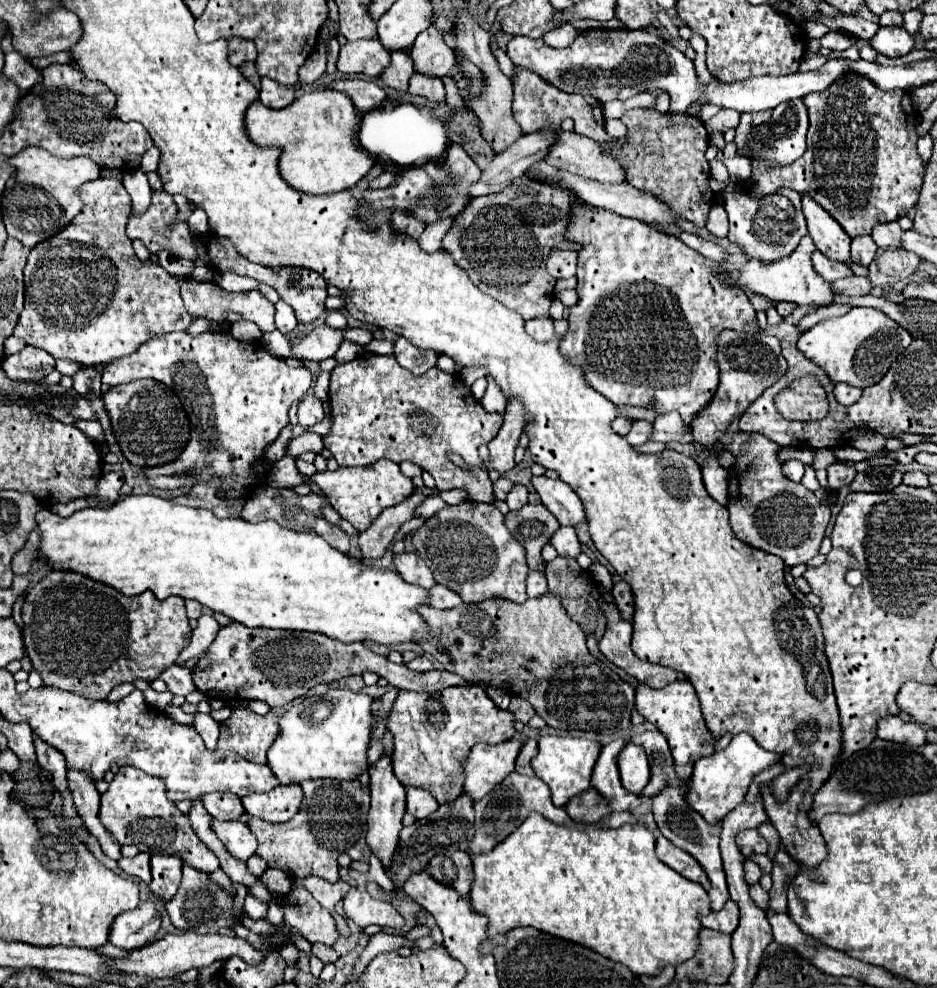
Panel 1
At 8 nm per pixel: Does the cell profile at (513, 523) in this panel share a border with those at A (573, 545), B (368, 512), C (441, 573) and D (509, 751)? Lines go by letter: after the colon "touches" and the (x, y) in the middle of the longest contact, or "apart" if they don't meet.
A: touches (554, 533)
B: apart
C: touches (517, 540)
D: apart

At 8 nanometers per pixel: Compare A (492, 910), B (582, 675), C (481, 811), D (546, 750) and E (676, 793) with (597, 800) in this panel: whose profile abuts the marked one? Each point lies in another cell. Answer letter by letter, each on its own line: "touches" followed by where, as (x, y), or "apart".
A: touches (586, 822)
B: apart
C: touches (568, 815)
D: touches (578, 794)
E: apart

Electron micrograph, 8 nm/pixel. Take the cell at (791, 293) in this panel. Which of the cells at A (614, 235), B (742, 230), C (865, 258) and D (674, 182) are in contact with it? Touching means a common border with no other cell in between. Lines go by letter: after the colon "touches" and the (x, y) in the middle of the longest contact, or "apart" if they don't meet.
A: touches (722, 283)
B: touches (777, 258)
C: apart
D: apart

